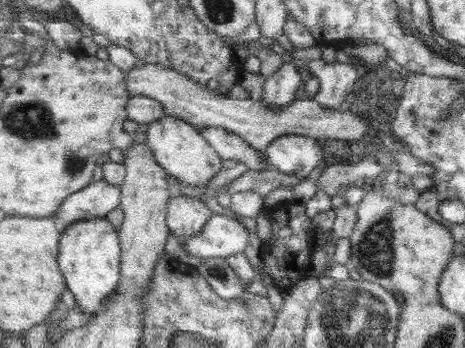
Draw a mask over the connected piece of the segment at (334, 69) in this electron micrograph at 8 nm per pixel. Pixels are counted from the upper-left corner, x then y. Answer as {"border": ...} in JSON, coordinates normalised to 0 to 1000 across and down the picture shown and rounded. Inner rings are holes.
{"border":[[[729,158],[718,181],[703,181],[699,170],[686,167],[658,187],[667,213],[688,236],[688,256],[677,273],[688,302],[725,316],[757,264],[766,264],[768,227],[776,213],[757,172]]]}

